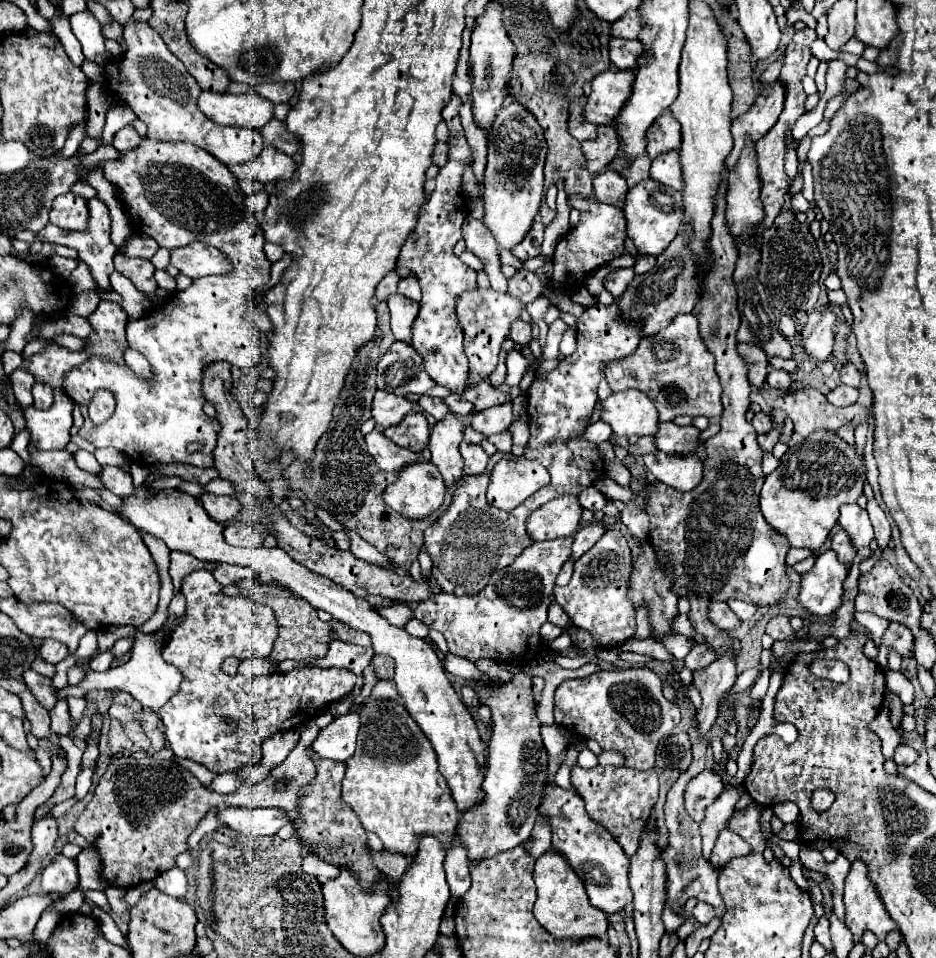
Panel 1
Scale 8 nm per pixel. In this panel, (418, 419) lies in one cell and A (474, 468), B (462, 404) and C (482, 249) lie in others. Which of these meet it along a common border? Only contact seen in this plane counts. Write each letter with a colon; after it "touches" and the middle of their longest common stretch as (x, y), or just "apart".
A: apart
B: apart
C: apart

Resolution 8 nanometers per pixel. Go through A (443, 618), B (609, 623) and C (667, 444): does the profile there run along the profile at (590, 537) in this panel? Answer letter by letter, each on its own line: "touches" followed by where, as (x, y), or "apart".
A: touches (572, 545)
B: touches (592, 545)
C: apart

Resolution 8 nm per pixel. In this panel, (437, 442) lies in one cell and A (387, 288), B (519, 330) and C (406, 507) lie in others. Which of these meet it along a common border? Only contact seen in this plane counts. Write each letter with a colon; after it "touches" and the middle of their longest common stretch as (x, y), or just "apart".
A: apart
B: apart
C: touches (439, 473)

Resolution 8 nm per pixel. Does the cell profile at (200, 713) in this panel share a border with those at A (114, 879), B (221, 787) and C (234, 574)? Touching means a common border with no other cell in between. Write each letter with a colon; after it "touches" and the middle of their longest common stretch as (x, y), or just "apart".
A: touches (306, 723)
B: touches (227, 772)
C: touches (216, 580)

